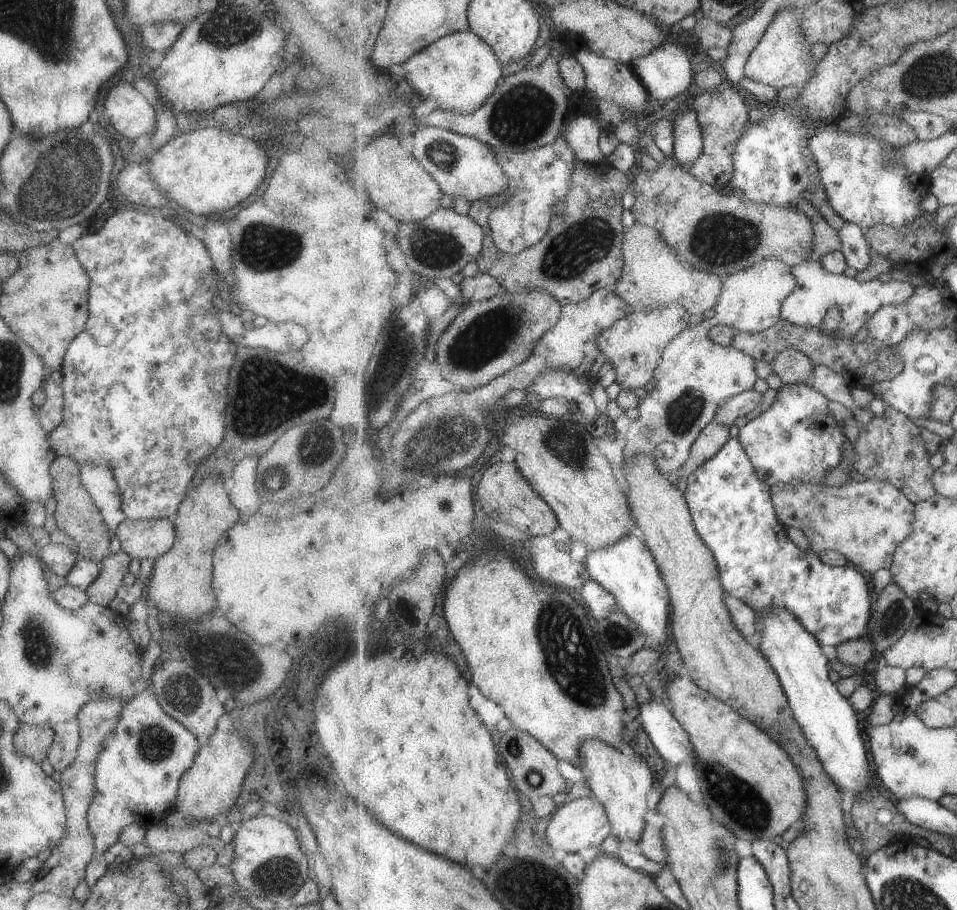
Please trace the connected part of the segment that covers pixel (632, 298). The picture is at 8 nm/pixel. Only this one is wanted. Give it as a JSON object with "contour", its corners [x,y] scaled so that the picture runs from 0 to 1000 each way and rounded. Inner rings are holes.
{"contour":[[[664,244],[654,255],[651,277],[654,291],[651,303],[641,318],[655,334],[659,334],[662,343],[707,333],[724,345],[734,346],[751,332],[757,305],[730,297],[722,288],[712,286],[685,251]]]}

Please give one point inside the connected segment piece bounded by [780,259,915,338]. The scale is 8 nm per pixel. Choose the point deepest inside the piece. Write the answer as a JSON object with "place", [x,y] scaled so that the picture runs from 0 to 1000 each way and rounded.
{"place":[854,320]}

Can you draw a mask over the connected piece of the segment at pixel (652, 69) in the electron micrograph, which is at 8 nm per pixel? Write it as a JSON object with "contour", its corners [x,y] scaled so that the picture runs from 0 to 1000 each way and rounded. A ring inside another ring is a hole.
{"contour":[[[693,46],[689,53],[680,55],[680,59],[670,62],[658,69],[661,78],[671,87],[671,91],[678,100],[679,110],[684,110],[693,115],[697,115],[700,109],[714,103],[720,99],[724,92],[724,73],[718,64],[718,59],[710,49]]]}

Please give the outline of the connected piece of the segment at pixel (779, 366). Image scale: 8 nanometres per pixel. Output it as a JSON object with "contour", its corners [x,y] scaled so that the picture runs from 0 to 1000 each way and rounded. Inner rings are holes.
{"contour":[[[824,382],[814,388],[807,401],[818,422],[832,422],[846,420],[853,400],[838,385]]]}

